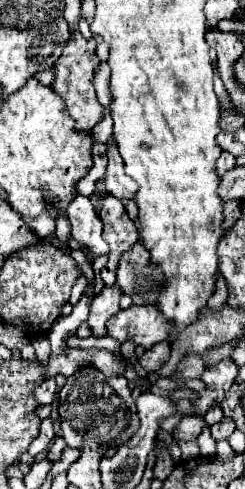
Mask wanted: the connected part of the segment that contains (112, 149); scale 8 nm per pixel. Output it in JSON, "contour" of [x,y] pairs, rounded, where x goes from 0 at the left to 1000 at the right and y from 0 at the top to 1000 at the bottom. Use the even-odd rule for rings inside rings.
{"contour":[[[449,284],[433,297],[441,297],[433,321],[449,329],[441,346],[433,346],[433,366],[424,366],[433,391],[482,407],[539,407],[547,391],[555,391],[555,374],[506,354],[506,333],[498,333],[498,321],[482,313],[473,288]]]}

